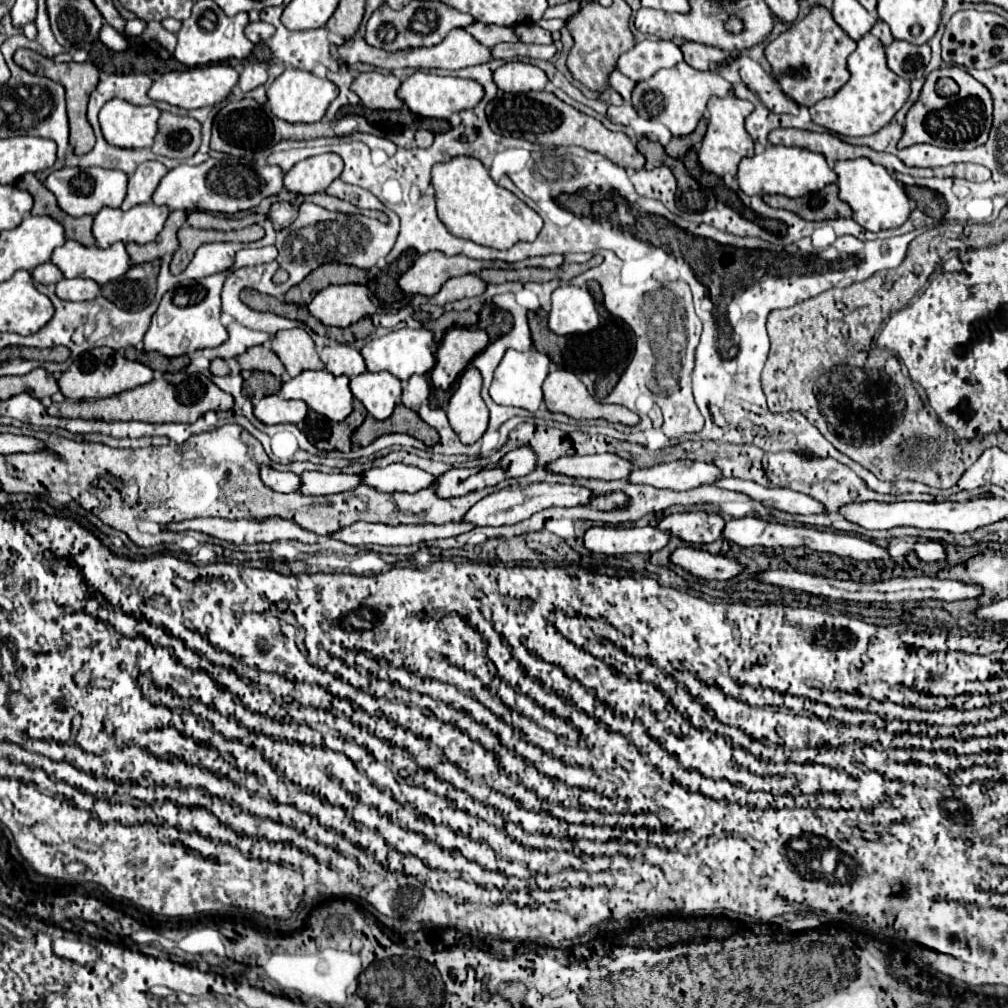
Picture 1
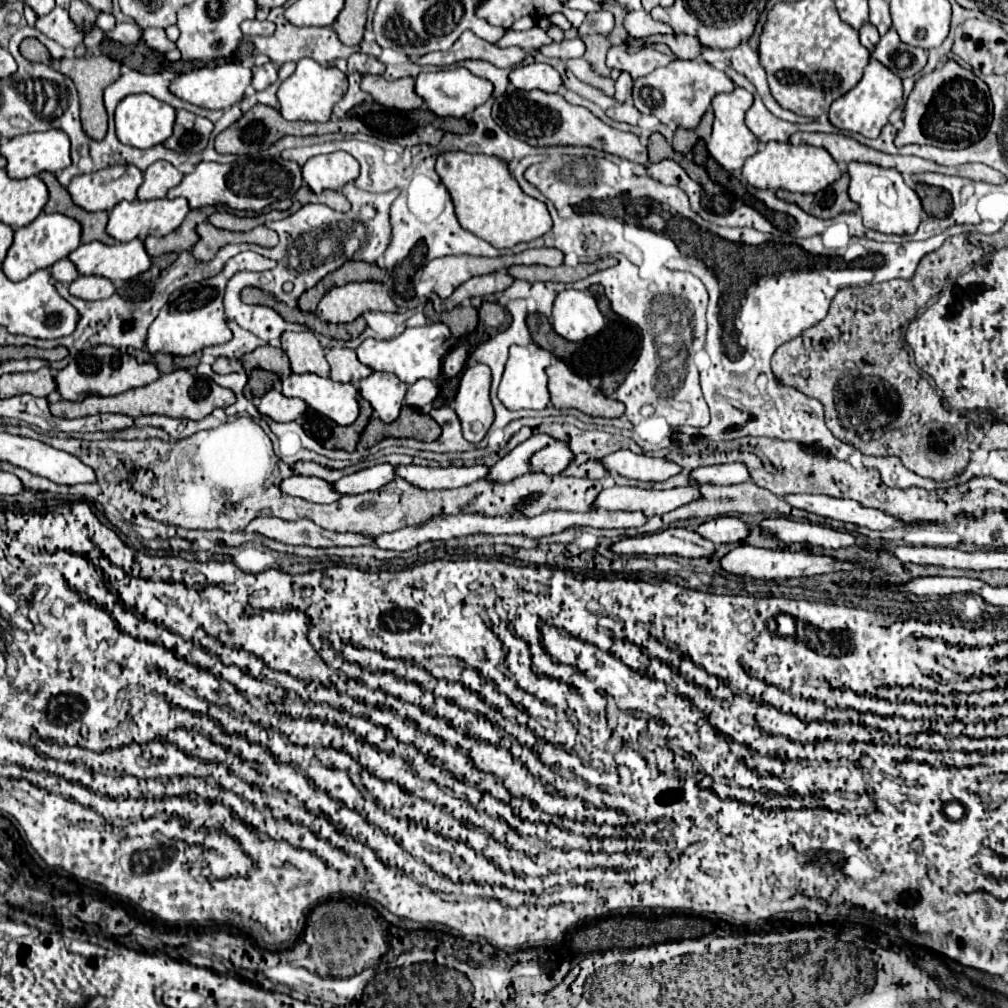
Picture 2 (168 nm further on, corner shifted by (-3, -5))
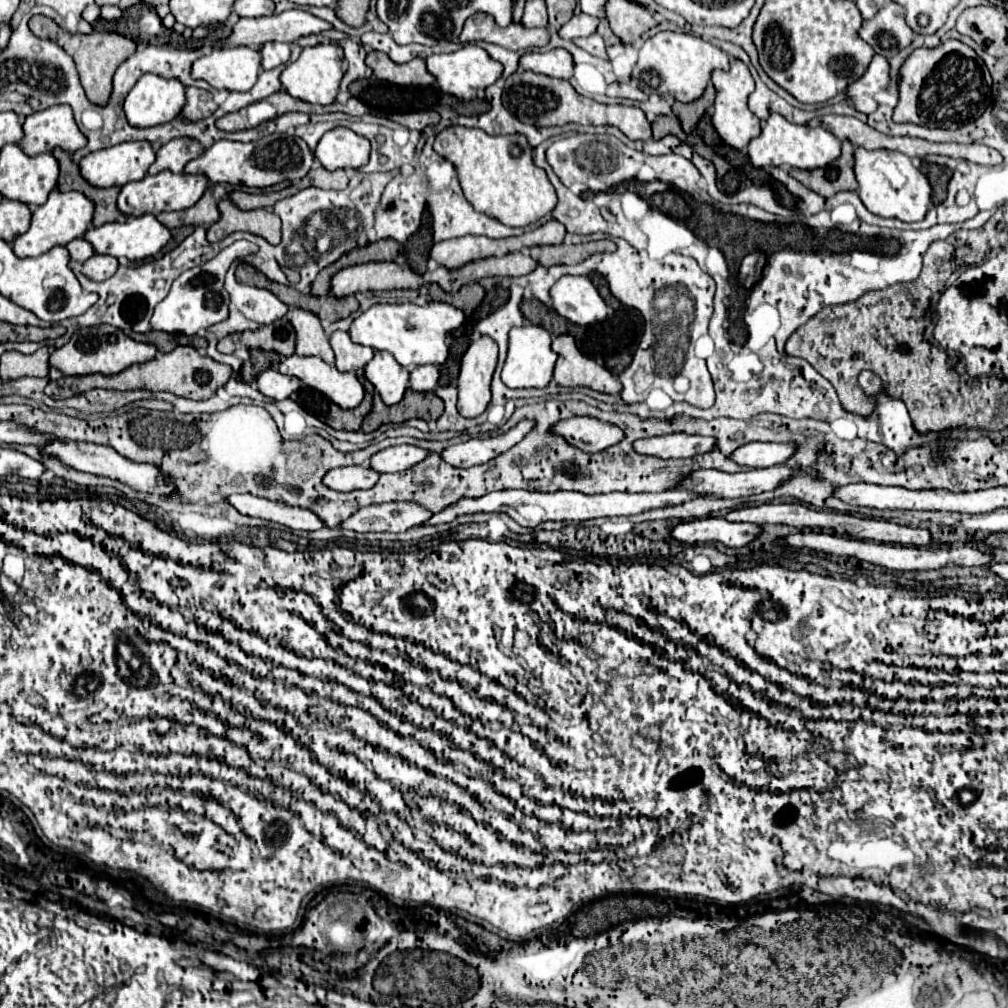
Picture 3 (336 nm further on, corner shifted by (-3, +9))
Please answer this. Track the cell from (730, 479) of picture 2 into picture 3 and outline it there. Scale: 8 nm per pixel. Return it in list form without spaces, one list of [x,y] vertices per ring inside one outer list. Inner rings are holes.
[[[749,444],[741,446],[739,450],[733,452],[733,460],[741,466],[751,466],[751,468],[769,468],[777,464],[785,464],[793,456],[793,446],[791,444]]]

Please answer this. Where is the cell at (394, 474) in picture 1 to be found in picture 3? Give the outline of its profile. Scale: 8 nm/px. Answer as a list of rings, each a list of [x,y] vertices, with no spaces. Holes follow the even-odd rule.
[[[521,420],[517,426],[513,426],[505,434],[489,436],[489,438],[471,438],[467,442],[453,444],[443,452],[443,460],[457,468],[485,464],[491,458],[513,448],[517,442],[521,442],[527,436],[527,432],[531,432],[535,428],[535,424],[537,424],[535,420]]]

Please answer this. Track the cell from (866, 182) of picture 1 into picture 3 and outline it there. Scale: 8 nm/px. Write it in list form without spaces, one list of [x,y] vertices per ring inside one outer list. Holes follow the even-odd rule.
[[[855,148],[855,176],[859,182],[859,198],[865,208],[877,216],[899,218],[903,222],[919,222],[931,204],[931,186],[927,176],[915,168],[909,156],[893,150]]]

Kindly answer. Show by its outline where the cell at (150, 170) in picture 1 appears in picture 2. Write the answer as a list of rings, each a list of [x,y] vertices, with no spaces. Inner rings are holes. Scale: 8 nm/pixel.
[[[155,162],[151,164],[145,172],[143,172],[143,184],[139,186],[137,192],[137,200],[157,200],[157,198],[165,198],[167,192],[177,186],[181,182],[181,172],[169,164],[169,162]]]

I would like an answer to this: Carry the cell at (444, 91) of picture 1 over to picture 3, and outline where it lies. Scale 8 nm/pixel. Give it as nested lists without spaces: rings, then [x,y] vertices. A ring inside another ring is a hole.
[[[465,44],[461,50],[449,52],[449,54],[431,54],[425,62],[427,62],[427,70],[439,80],[441,90],[451,96],[457,96],[461,100],[473,100],[473,98],[483,96],[485,88],[491,86],[503,72],[503,66],[499,62],[495,62],[477,44]]]

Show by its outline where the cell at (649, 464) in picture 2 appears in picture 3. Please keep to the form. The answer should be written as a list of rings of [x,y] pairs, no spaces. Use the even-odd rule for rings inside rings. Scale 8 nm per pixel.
[[[671,432],[665,436],[643,438],[635,442],[635,450],[639,454],[667,458],[691,458],[697,454],[705,454],[717,448],[717,440],[713,436],[699,436],[699,434],[685,434],[685,432]]]

